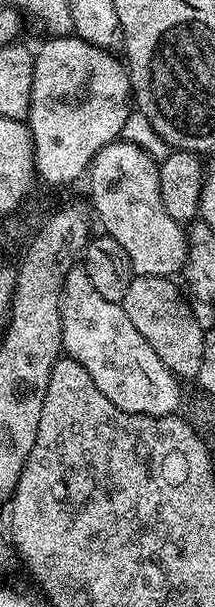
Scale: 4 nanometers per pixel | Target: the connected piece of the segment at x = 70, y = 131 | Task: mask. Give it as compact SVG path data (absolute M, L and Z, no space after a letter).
M68 34L47 40L41 48L36 48L33 56L35 77L27 122L33 134L33 160L40 182L50 183L53 187L73 183L80 175L82 178L99 149L120 136L117 134L129 119L129 107L131 111L131 84L126 64L114 52L78 39L76 34Z

